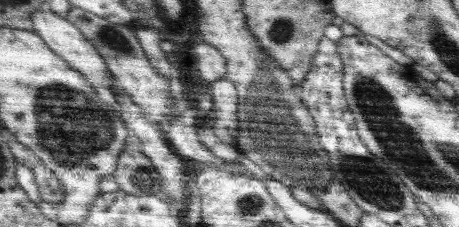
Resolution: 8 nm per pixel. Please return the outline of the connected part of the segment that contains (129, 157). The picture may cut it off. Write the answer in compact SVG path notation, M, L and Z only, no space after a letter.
M126 144L123 147L123 151L119 154L116 173L113 177L119 184L119 190L136 196L155 196L162 186L162 177L157 173L151 160L133 144Z

